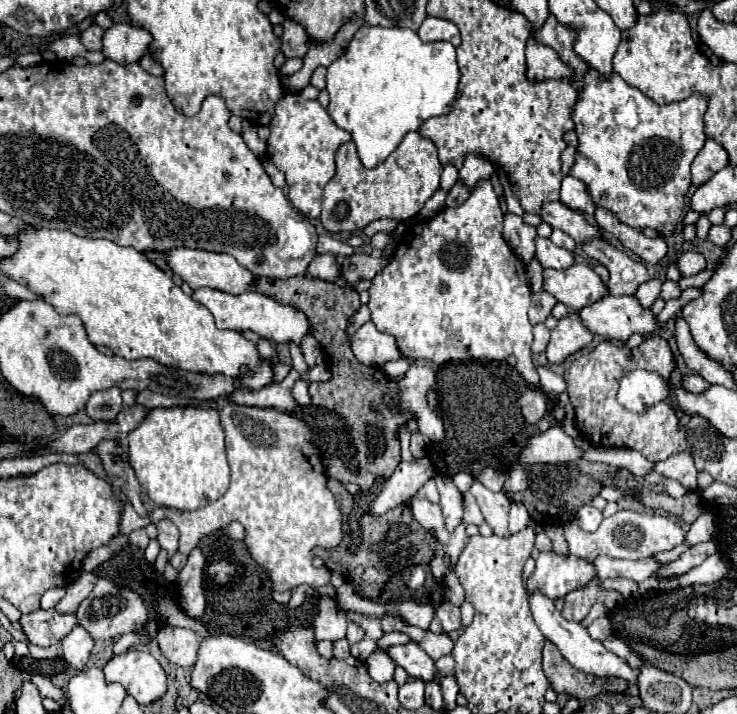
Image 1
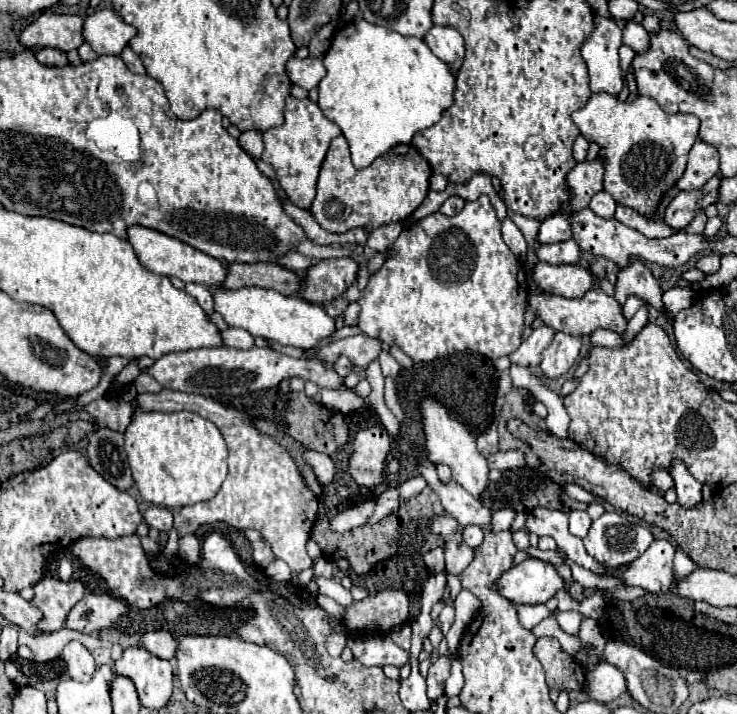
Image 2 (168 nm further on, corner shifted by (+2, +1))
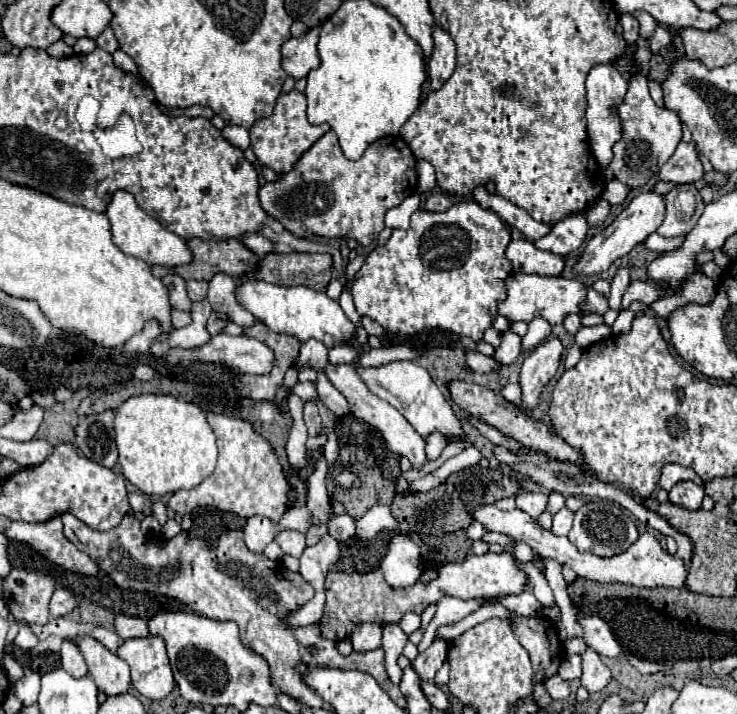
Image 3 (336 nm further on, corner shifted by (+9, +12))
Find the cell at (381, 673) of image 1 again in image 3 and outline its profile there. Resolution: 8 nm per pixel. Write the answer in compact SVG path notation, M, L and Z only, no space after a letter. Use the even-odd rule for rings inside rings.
M399 624L383 626L383 650L385 650L385 668L393 684L399 684L403 670L397 666L397 658L407 644L407 634L399 628Z

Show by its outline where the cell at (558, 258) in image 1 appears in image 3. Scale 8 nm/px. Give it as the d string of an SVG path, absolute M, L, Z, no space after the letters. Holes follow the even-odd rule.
M573 214L573 216L567 216L565 220L557 222L551 232L539 240L535 240L535 246L539 250L547 250L547 252L553 252L553 254L559 254L559 256L567 256L571 252L575 252L585 236L587 236L587 220L585 220L585 214Z

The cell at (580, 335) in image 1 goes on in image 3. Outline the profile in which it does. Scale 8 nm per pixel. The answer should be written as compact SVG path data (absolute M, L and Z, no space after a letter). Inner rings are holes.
M547 338L541 342L521 364L519 386L521 386L521 404L523 412L531 412L539 404L539 396L555 376L559 368L563 346L557 338Z

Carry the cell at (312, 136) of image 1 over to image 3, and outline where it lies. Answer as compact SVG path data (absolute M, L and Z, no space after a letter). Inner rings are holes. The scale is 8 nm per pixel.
M291 90L289 94L281 94L277 98L277 106L269 118L261 118L259 122L253 124L253 128L249 130L251 150L255 152L259 164L269 166L277 174L285 174L303 156L303 152L307 152L329 130L329 124L321 124L321 126L309 124L305 110L307 110L305 94L299 90Z

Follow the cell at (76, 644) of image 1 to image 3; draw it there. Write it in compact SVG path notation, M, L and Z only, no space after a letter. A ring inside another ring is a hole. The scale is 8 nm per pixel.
M63 640L60 656L63 668L65 668L71 676L75 676L75 678L83 678L83 676L89 674L89 672L87 672L87 666L85 666L85 660L83 660L79 648L75 646L75 642L71 642L71 640Z

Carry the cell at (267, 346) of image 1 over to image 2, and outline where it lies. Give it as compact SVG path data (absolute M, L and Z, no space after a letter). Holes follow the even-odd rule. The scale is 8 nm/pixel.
M230 327L230 329L222 331L222 339L224 339L226 347L234 347L234 349L250 349L250 347L254 347L254 337L244 329Z

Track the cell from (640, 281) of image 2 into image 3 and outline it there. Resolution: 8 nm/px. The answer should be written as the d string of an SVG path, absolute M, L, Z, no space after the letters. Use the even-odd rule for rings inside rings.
M589 294L583 300L583 312L579 312L581 316L585 314L605 314L607 312L607 298L603 294Z

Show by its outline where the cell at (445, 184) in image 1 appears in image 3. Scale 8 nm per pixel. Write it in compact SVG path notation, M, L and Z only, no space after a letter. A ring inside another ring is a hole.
M417 160L417 190L421 194L427 194L435 188L435 170L427 160Z

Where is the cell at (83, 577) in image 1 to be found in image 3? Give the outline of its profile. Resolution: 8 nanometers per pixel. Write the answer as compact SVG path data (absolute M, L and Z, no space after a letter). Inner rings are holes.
M11 570L3 580L5 604L15 620L27 624L47 624L49 600L55 590L51 576L27 570Z

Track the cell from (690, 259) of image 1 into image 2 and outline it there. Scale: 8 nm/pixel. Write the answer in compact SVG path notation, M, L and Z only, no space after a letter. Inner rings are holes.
M718 253L704 255L704 257L700 257L700 259L696 261L696 269L700 269L700 271L706 273L706 275L718 271L718 267L720 267L720 255L718 255Z

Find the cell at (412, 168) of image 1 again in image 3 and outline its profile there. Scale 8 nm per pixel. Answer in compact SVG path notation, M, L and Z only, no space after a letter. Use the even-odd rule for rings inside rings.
M329 130L299 158L291 172L281 174L275 182L265 182L259 188L259 202L269 216L281 222L283 228L297 238L303 238L305 234L323 238L353 238L361 246L371 246L377 240L379 232L385 228L383 224L385 212L389 208L399 206L407 196L415 192L417 192L415 156L401 136L387 136L383 140L377 140L375 144L371 144L371 148L367 148L367 152L357 162L353 162L343 156L335 132Z

